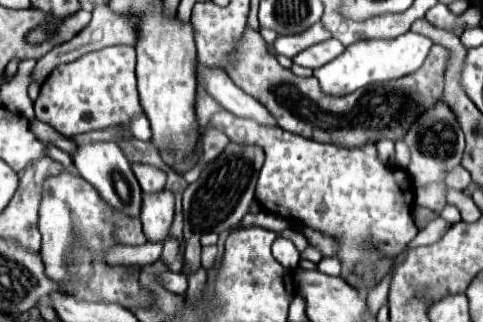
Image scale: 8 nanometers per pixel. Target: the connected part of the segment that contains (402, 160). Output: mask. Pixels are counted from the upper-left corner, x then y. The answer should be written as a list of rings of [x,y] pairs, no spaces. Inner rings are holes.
[[[397,141],[397,143],[395,143],[395,151],[397,151],[395,165],[401,167],[401,169],[407,169],[409,159],[411,159],[411,153],[409,153],[409,147],[405,145],[405,141]]]

